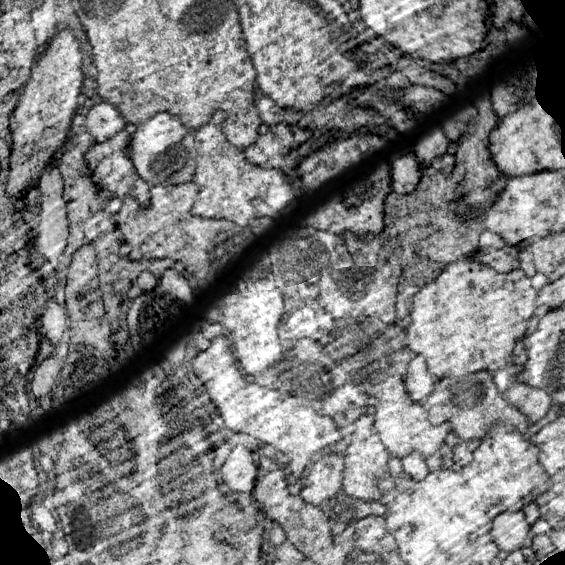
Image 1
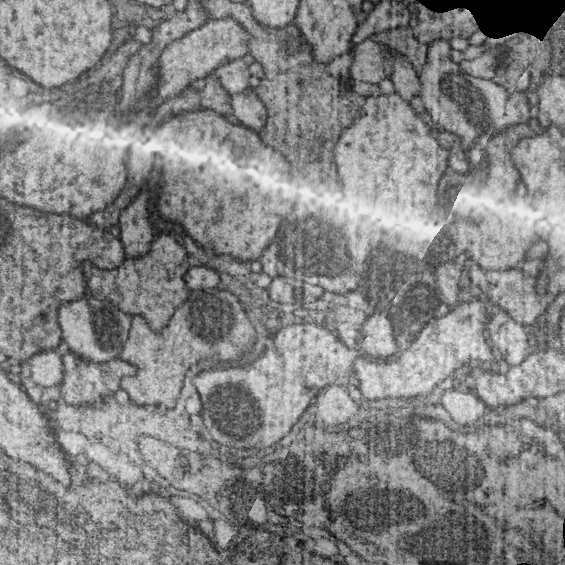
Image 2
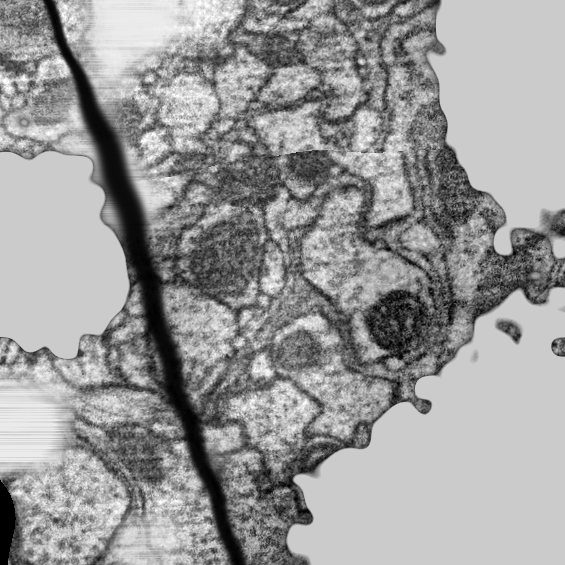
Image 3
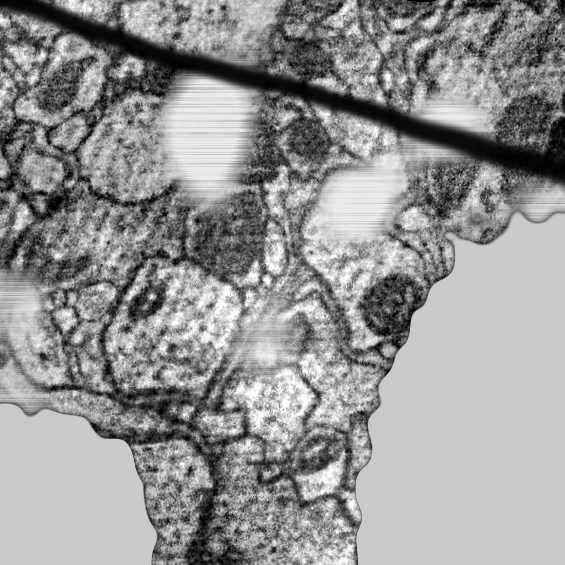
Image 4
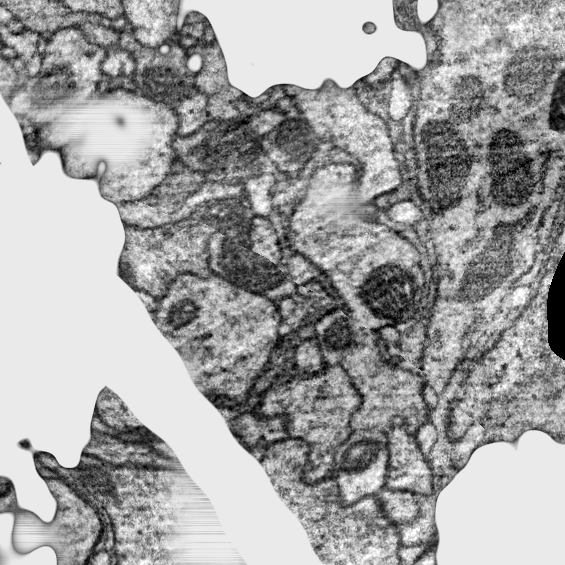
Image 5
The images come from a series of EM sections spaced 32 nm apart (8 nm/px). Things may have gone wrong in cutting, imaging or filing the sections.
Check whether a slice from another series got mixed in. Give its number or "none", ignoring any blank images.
none

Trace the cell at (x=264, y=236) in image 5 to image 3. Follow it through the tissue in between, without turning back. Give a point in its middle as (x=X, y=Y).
(x=273, y=273)

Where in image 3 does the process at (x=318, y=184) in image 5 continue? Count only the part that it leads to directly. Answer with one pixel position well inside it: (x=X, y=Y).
(x=387, y=303)

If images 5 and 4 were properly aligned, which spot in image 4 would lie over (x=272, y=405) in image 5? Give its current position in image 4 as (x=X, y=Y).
(x=229, y=400)

